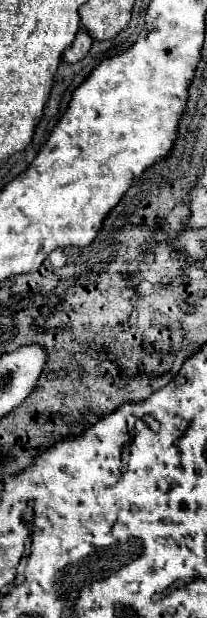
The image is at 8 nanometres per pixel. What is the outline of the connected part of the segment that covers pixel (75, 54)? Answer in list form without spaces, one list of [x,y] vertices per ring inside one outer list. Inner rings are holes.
[[[80,31],[80,33],[76,35],[74,43],[64,51],[62,61],[64,61],[64,63],[74,65],[74,63],[78,63],[80,59],[84,59],[84,55],[88,53],[88,49],[90,49],[90,47],[92,47],[92,39],[90,39],[90,35],[88,35],[86,31]]]

